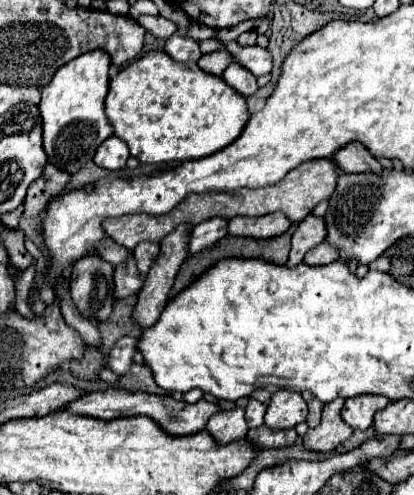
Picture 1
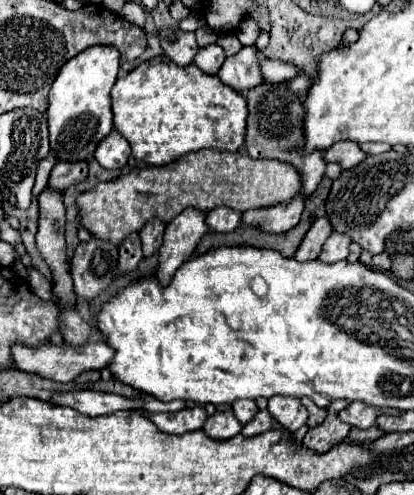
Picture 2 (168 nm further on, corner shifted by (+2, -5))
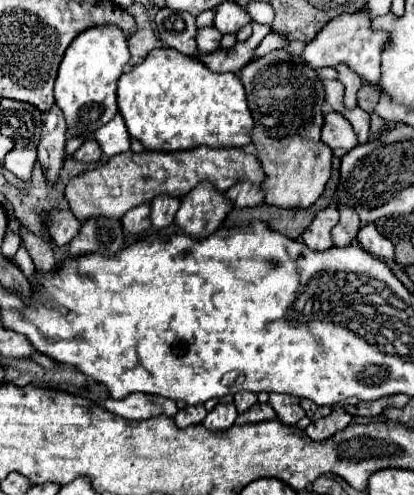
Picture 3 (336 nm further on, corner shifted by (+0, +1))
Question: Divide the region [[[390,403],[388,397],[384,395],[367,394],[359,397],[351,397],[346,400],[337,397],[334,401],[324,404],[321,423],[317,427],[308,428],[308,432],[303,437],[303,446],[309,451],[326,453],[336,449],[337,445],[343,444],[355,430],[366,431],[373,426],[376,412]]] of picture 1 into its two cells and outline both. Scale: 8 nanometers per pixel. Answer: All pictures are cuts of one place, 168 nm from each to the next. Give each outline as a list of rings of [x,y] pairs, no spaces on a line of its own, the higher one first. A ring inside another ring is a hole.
[[[367,394],[345,400],[341,419],[355,430],[366,431],[373,426],[376,412],[390,403],[384,395]]]
[[[337,397],[334,401],[324,404],[321,423],[317,427],[308,428],[308,432],[303,437],[305,449],[318,453],[331,452],[352,435],[355,429],[341,419],[344,402],[344,398]]]

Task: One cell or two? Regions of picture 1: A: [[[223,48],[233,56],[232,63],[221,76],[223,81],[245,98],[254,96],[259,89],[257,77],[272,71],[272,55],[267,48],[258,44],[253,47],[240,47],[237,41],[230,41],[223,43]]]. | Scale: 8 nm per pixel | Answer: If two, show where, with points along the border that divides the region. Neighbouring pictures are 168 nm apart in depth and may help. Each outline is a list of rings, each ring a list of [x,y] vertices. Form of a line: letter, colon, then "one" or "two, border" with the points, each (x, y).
A: two, border (233, 60), (245, 66), (256, 78)

